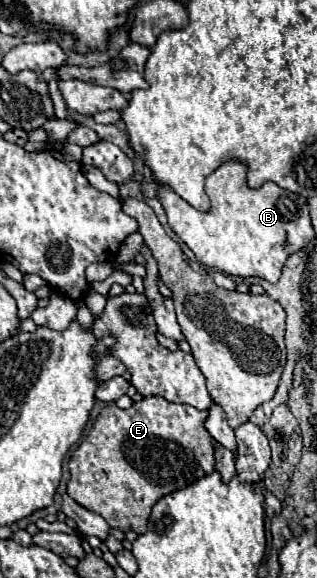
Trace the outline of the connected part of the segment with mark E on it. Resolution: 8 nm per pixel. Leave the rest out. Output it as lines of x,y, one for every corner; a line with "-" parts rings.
161,396
133,402
127,410
115,404
105,406
69,460
69,496
101,514
111,528
145,532
147,516
161,496
185,488
215,468
213,440
203,428
205,418
207,412
167,402

